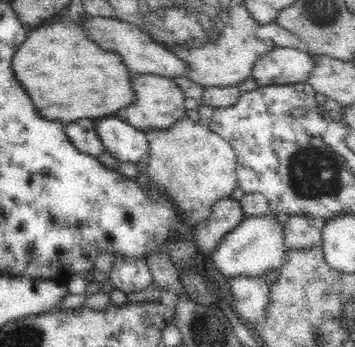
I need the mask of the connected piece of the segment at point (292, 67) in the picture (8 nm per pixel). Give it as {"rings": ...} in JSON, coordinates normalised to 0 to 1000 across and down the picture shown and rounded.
{"rings":[[[772,135],[766,147],[749,153],[735,173],[727,173],[713,187],[707,225],[732,248],[851,239],[882,196],[885,173],[879,173],[879,164],[885,159],[873,159],[856,138],[834,144],[825,138]]]}

